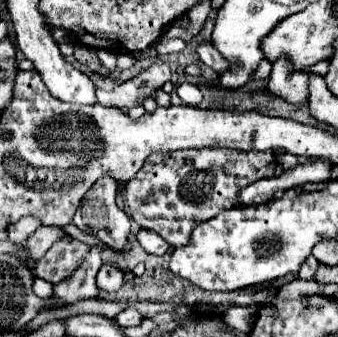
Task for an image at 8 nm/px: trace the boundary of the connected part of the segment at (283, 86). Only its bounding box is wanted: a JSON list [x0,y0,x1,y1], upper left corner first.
[268,58,310,106]

